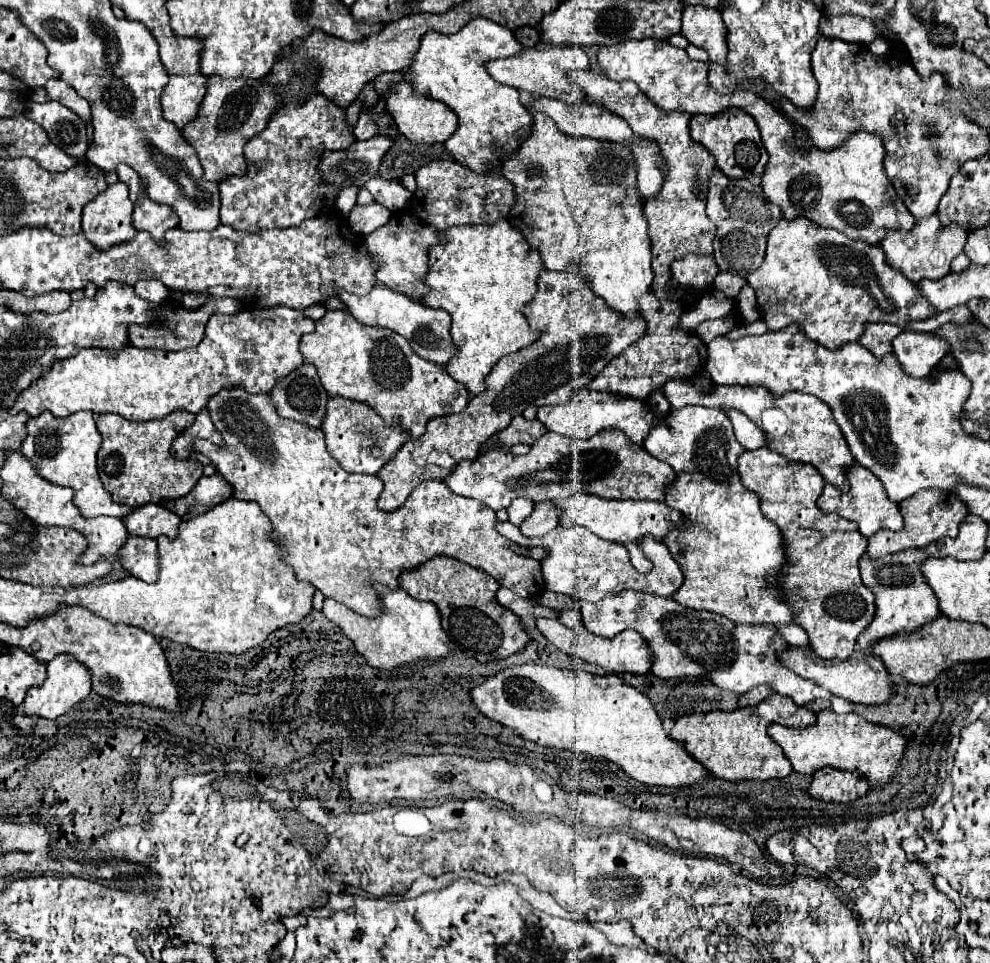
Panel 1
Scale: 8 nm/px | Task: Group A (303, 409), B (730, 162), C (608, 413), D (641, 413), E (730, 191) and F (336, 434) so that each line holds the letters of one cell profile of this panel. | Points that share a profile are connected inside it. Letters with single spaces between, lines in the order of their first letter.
A
B
C D
E
F

